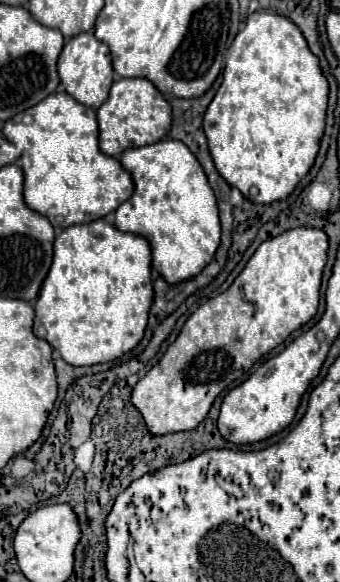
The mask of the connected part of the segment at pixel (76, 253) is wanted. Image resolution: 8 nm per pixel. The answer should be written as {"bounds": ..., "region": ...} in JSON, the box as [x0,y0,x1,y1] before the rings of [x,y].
{"bounds":[34,219,154,365],"region":[[[98,219],[92,223],[72,225],[54,241],[54,261],[34,303],[36,323],[44,327],[44,339],[60,351],[70,365],[108,363],[132,351],[144,337],[148,315],[154,299],[152,287],[152,253],[142,235],[122,233],[112,223]]]}

